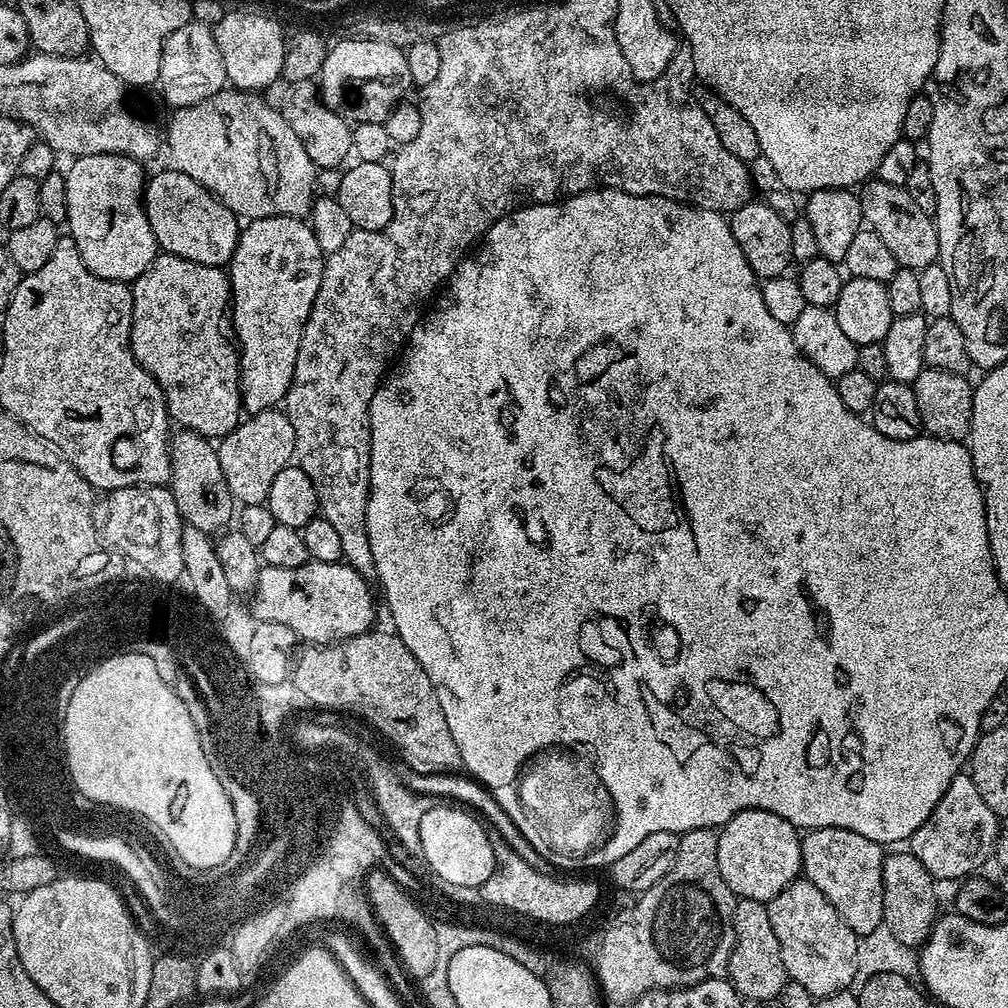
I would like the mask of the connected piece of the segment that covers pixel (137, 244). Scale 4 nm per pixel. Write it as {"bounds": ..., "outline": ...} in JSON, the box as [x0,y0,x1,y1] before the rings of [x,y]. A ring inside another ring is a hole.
{"bounds":[66,154,158,280],"outline":[[[118,154],[78,156],[66,168],[67,231],[82,254],[82,262],[94,274],[107,280],[137,280],[158,254],[154,230],[150,230],[142,193],[145,165]]]}

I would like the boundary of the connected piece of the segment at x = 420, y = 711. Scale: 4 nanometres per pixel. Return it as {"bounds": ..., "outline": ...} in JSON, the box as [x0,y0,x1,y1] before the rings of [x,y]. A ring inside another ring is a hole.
{"bounds":[290,631,462,778],"outline":[[[376,631],[336,644],[301,647],[290,676],[300,680],[300,688],[316,700],[313,709],[349,712],[365,720],[400,751],[401,758],[414,771],[433,778],[456,774],[462,768],[462,754],[458,754],[454,734],[450,734],[446,714],[442,714],[442,702],[438,702],[430,678],[426,678],[426,670],[422,670],[418,658],[410,654],[406,642],[395,631]],[[376,664],[384,664],[384,672],[376,672]]]}

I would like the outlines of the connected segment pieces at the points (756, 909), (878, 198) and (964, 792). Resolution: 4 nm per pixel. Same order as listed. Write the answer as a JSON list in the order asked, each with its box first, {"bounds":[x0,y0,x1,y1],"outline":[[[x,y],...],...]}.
[{"bounds":[727,899,789,1001],"outline":[[[737,899],[734,910],[734,934],[736,941],[730,954],[727,979],[731,980],[745,1001],[775,1001],[789,979],[788,971],[782,966],[782,950],[778,950],[778,937],[774,935],[770,926],[767,903]]]},{"bounds":[858,178,939,270],"outline":[[[872,178],[859,189],[858,195],[864,215],[863,223],[876,232],[882,242],[886,242],[899,267],[919,270],[939,261],[936,221],[926,214],[926,210],[918,207],[914,198],[910,198],[907,187],[890,186],[890,182]]]},{"bounds":[910,770,1002,882],"outline":[[[962,770],[950,782],[946,794],[942,794],[938,806],[930,810],[930,818],[926,818],[926,822],[914,830],[910,851],[936,882],[959,882],[979,873],[980,867],[987,860],[993,859],[996,840],[1001,831],[1002,824],[994,810],[990,810],[990,806],[986,806],[986,801],[982,799],[982,794],[978,794],[978,786],[974,786],[971,775]]]}]

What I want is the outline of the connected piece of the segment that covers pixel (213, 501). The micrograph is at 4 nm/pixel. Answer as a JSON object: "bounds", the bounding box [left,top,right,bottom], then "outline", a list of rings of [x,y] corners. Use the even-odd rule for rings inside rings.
{"bounds":[170,430,234,534],"outline":[[[176,430],[170,436],[172,454],[170,487],[174,494],[174,502],[178,502],[178,510],[185,524],[198,526],[198,530],[209,534],[227,529],[231,525],[228,523],[231,520],[233,523],[234,520],[234,501],[230,494],[230,486],[226,486],[222,462],[218,462],[216,449],[217,445],[209,437],[200,436],[197,432]]]}

